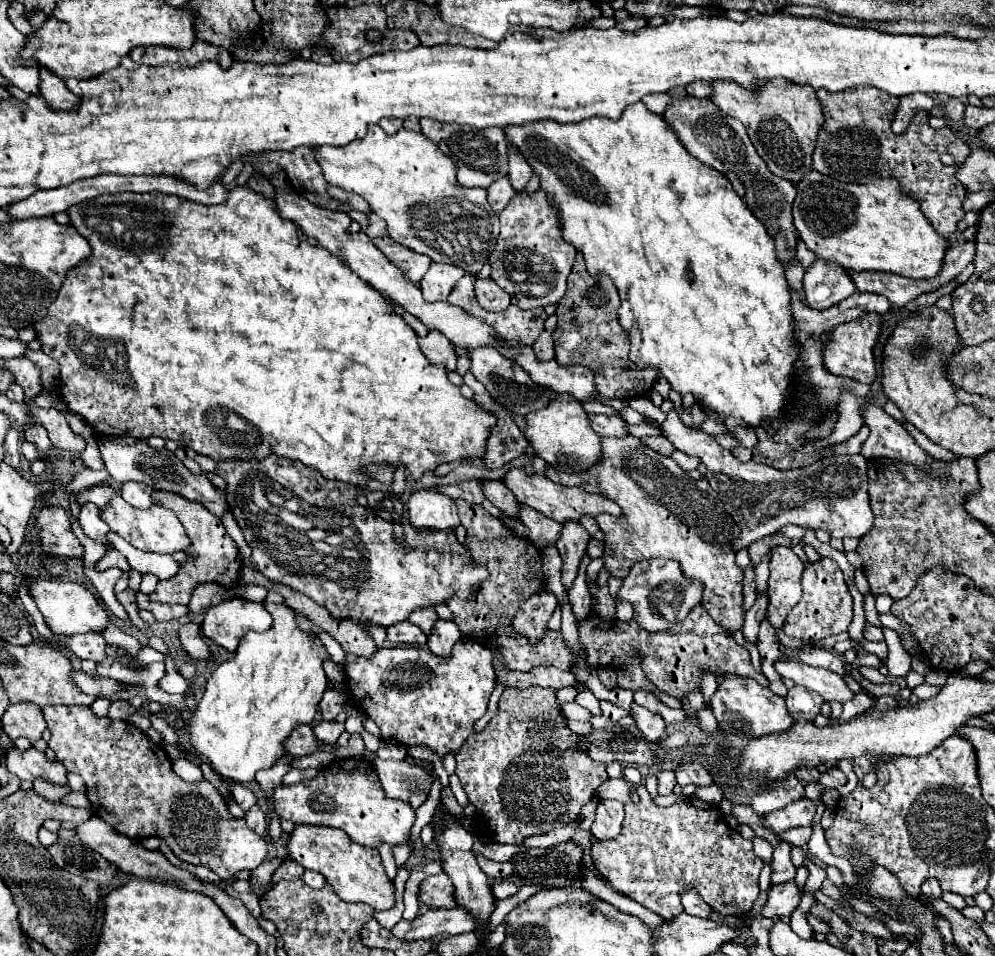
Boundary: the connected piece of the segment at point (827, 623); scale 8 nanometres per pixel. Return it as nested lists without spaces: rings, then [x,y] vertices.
[[[820,559],[814,565],[806,565],[804,575],[802,575],[802,587],[804,595],[798,601],[798,605],[788,613],[784,621],[784,633],[792,635],[804,643],[818,643],[824,637],[838,635],[848,629],[852,621],[852,595],[848,591],[848,585],[842,577],[842,571],[838,565],[830,559]]]

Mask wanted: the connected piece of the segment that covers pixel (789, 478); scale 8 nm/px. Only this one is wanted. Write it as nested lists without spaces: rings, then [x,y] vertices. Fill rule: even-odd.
[[[668,413],[666,421],[658,425],[662,435],[682,453],[698,457],[706,465],[706,479],[718,493],[720,501],[732,513],[740,527],[740,537],[734,541],[734,551],[776,533],[784,525],[798,525],[810,529],[824,529],[830,537],[860,539],[872,529],[874,515],[868,501],[866,459],[862,455],[836,455],[820,459],[808,467],[780,471],[756,461],[740,463],[728,449],[704,431],[688,429],[678,413]]]

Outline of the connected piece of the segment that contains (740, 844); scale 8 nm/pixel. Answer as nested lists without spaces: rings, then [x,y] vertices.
[[[644,785],[638,787],[640,803],[624,805],[624,823],[622,831],[616,839],[597,840],[590,849],[592,863],[598,875],[610,883],[610,887],[646,909],[654,911],[664,919],[674,919],[682,913],[680,895],[686,887],[694,887],[698,895],[716,911],[718,915],[738,915],[752,909],[758,899],[758,875],[762,871],[762,859],[758,859],[752,851],[752,841],[744,839],[736,829],[726,823],[724,813],[718,805],[710,805],[700,797],[692,795],[684,801],[678,801],[670,807],[656,807],[650,799],[650,793]]]

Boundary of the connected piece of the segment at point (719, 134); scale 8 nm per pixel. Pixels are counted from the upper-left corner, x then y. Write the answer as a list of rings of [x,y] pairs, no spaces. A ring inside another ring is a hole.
[[[674,99],[672,105],[664,113],[668,125],[676,131],[676,135],[684,141],[690,155],[694,155],[698,161],[710,165],[716,171],[736,171],[736,175],[742,179],[746,187],[744,203],[748,209],[766,225],[768,235],[772,235],[776,243],[776,253],[782,259],[784,265],[794,257],[796,253],[796,235],[794,235],[794,223],[792,223],[792,201],[796,197],[796,189],[790,181],[778,179],[772,175],[766,167],[766,163],[758,157],[746,127],[732,117],[722,115],[716,105],[710,99]]]

